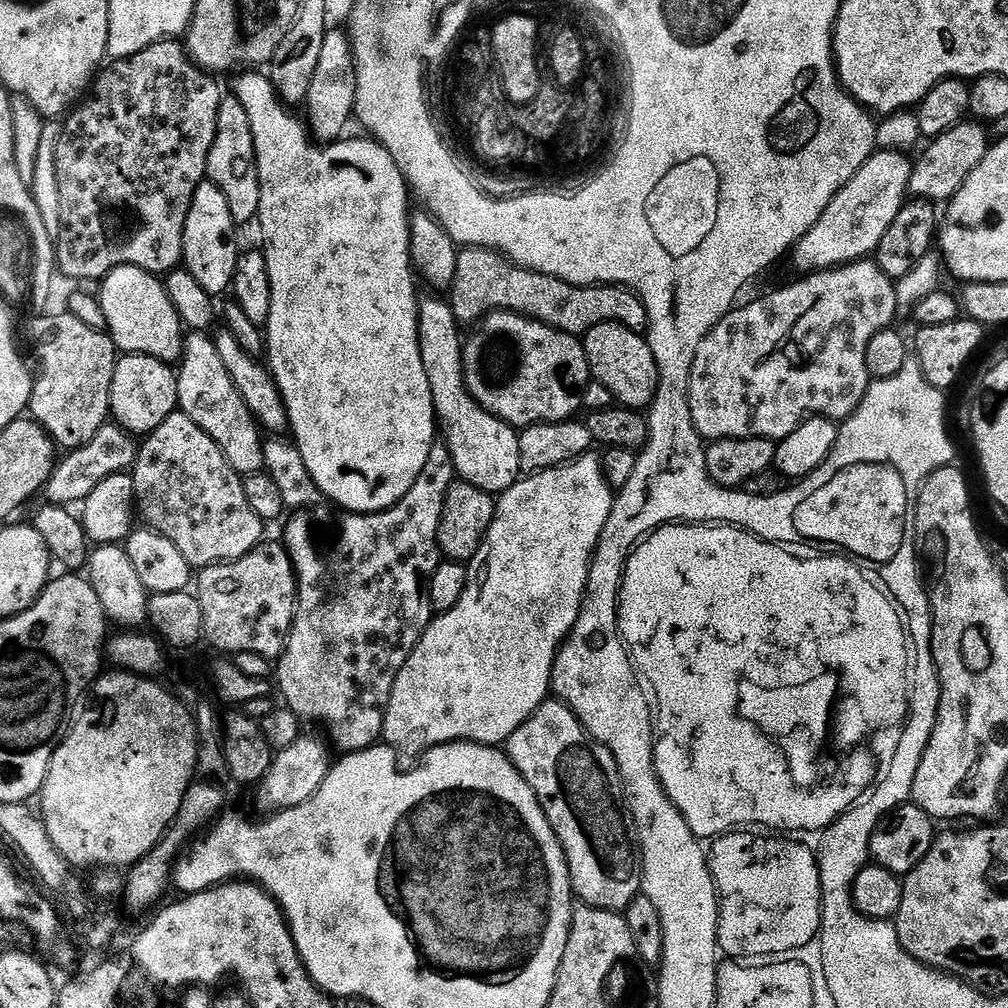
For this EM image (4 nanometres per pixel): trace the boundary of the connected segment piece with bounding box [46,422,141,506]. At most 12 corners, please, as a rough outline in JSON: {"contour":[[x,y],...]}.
{"contour":[[115,422],[55,465],[47,503],[79,505],[141,445]]}

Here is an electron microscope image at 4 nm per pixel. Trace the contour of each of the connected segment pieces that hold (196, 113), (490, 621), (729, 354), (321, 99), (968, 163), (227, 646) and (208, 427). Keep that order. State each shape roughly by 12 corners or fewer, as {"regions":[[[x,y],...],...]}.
{"regions":[[[176,38],[56,151],[58,272],[175,272],[225,89]],[[596,454],[499,497],[383,743],[500,746],[550,696],[614,488]],[[872,258],[733,308],[694,353],[705,441],[856,415],[898,316]],[[329,27],[306,123],[335,142],[356,111],[352,38]],[[980,122],[937,136],[915,161],[908,191],[951,201],[986,158]],[[280,542],[199,569],[218,651],[276,662],[292,633],[296,568]],[[196,330],[178,364],[178,408],[241,477],[264,440],[216,341]]]}

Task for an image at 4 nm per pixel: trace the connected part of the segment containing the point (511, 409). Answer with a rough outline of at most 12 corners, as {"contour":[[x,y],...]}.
{"contour":[[489,312],[468,392],[517,430],[570,420],[592,371],[577,337]]}

